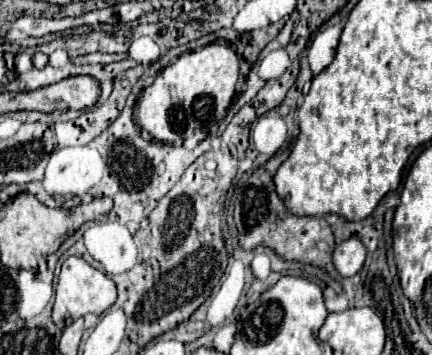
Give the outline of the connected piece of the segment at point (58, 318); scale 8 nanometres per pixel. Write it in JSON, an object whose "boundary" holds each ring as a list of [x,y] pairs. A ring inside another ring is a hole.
{"boundary":[[[69,256],[63,266],[61,266],[61,274],[57,280],[57,288],[55,288],[55,304],[53,304],[53,322],[59,328],[65,328],[69,324],[73,324],[73,320],[85,316],[87,312],[99,316],[103,314],[107,308],[113,306],[117,298],[117,288],[115,282],[105,276],[103,272],[99,272],[97,268],[89,266],[83,258],[79,256]]]}

